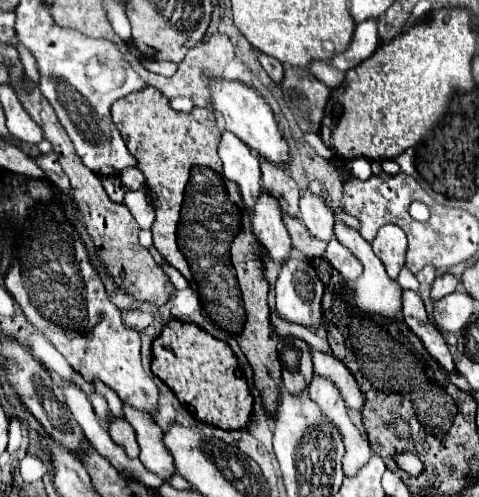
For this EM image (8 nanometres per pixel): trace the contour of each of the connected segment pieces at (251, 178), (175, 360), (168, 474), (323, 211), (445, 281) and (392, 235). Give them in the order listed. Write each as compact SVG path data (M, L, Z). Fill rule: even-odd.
M223 131L219 143L219 157L223 161L223 173L229 181L239 185L243 203L253 209L261 191L261 169L259 155L253 153L239 137L231 131Z
M169 321L153 343L155 359L151 371L175 393L179 403L199 421L219 429L245 429L251 423L253 395L239 363L225 341L215 339L201 327L183 321Z
M123 407L125 419L131 423L131 427L137 433L137 441L141 447L141 463L145 465L147 471L155 473L163 481L171 479L177 469L173 463L173 455L169 455L169 449L163 443L163 431L157 423L151 421L151 417L143 411L137 411L133 407Z
M303 189L301 199L299 199L299 207L301 207L301 221L305 223L305 227L321 241L327 241L333 237L333 211L327 203L325 197L311 193L309 189Z
M445 273L443 277L437 277L437 279L435 279L433 289L431 289L431 297L433 297L433 299L441 299L441 297L453 293L453 291L457 289L457 285L459 285L459 279L453 277L451 273Z
M393 223L383 225L377 231L377 235L371 241L371 245L373 245L375 255L383 261L389 277L397 279L399 271L405 265L405 251L407 251L407 237L405 237L405 233L397 225L393 225Z

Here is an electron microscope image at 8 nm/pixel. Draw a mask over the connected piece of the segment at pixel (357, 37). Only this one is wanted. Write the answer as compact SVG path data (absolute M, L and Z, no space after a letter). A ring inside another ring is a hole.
M365 19L357 25L351 47L345 53L335 55L329 65L339 69L339 71L349 71L355 65L359 65L361 61L365 61L367 57L371 57L377 47L379 47L377 19Z

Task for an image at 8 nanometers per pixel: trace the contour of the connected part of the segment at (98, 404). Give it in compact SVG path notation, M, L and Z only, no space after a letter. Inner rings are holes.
M93 393L93 395L89 395L89 397L91 397L91 405L93 405L93 409L95 409L95 415L97 415L99 421L103 423L103 427L107 427L107 423L109 423L109 407L107 407L105 397L101 397L99 393Z

